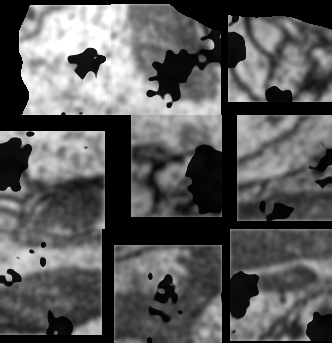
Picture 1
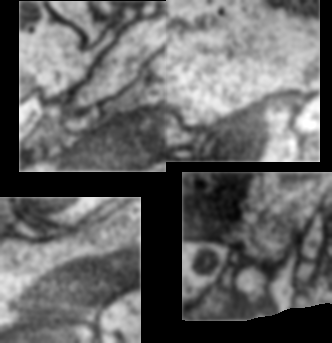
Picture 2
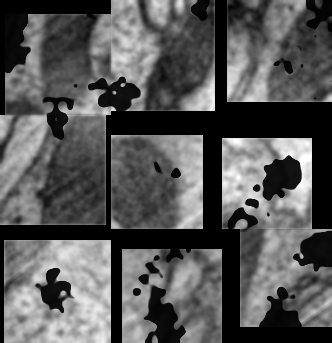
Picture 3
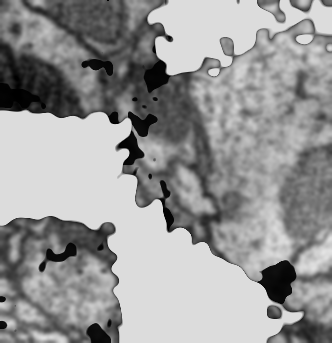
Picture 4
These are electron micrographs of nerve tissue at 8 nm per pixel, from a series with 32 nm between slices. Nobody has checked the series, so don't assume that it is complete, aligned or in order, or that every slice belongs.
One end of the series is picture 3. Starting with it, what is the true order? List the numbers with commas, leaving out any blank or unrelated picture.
3, 4, 1, 2

